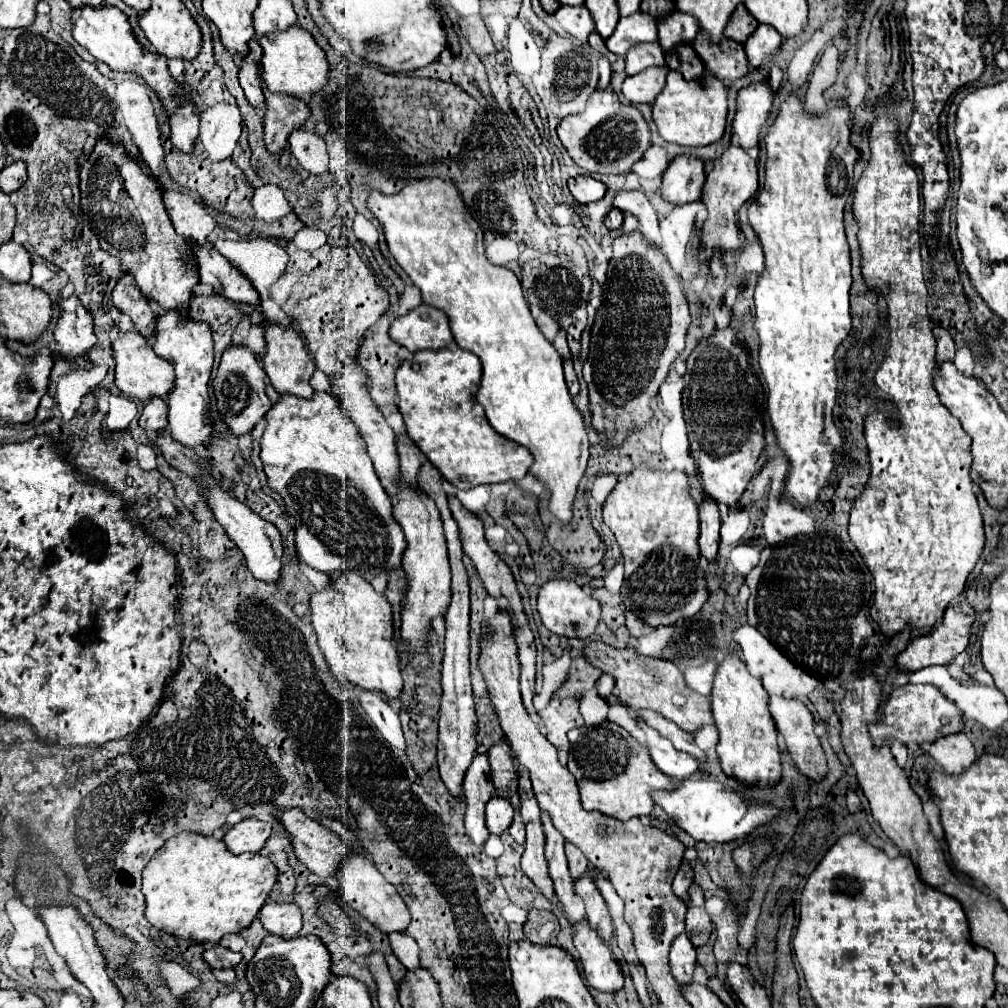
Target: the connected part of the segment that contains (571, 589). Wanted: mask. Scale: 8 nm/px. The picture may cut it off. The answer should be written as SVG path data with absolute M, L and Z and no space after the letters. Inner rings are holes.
M555 578L555 580L547 580L537 594L537 610L541 614L543 624L565 638L587 638L595 632L599 620L601 620L601 606L599 602L585 594L583 588L573 582L573 580L563 580L563 578Z

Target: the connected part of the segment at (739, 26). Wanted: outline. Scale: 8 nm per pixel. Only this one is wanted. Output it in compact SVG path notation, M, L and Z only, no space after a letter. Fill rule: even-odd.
M739 4L739 8L735 8L735 12L731 14L731 20L727 22L727 28L723 34L731 40L745 42L755 32L757 26L759 22L751 16L751 12L747 12L745 4Z

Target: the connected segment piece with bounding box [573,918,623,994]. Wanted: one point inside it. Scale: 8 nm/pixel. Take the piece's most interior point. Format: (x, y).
(602, 972)

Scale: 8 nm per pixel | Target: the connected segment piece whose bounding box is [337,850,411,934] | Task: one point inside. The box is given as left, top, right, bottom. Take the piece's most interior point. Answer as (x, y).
(362, 887)

